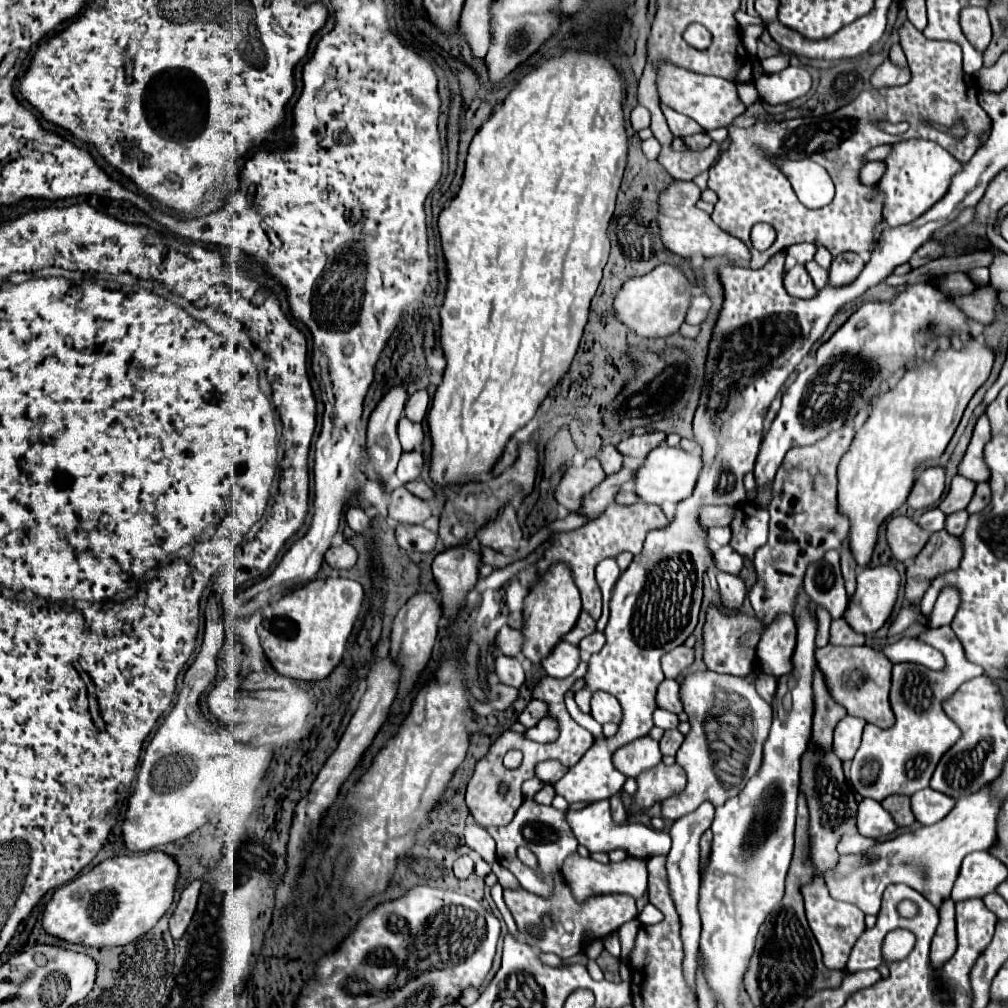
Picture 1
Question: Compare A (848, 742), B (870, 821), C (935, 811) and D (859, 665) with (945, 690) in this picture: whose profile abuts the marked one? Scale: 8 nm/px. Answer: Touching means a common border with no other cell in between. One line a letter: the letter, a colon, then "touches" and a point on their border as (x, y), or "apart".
A: touches (860, 742)
B: touches (873, 799)
C: touches (920, 789)
D: touches (889, 706)

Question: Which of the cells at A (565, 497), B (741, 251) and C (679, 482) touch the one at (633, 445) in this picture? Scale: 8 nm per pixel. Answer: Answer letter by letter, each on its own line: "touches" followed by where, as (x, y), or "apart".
A: apart
B: apart
C: touches (652, 449)

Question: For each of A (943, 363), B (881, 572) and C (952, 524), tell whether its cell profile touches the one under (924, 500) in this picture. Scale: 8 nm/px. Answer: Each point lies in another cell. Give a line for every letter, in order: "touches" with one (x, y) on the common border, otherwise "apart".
A: touches (910, 488)
B: apart
C: apart

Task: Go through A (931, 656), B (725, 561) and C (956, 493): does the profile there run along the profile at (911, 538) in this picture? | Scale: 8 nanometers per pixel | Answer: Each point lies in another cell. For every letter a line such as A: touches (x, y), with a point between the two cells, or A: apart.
A: apart
B: apart
C: apart

